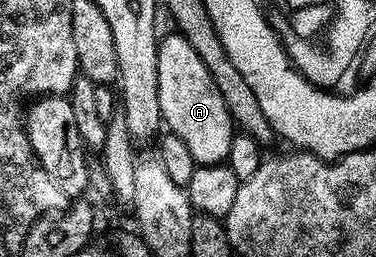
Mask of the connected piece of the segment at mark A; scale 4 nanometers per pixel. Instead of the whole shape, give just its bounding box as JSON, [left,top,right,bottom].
[158,34,236,165]

